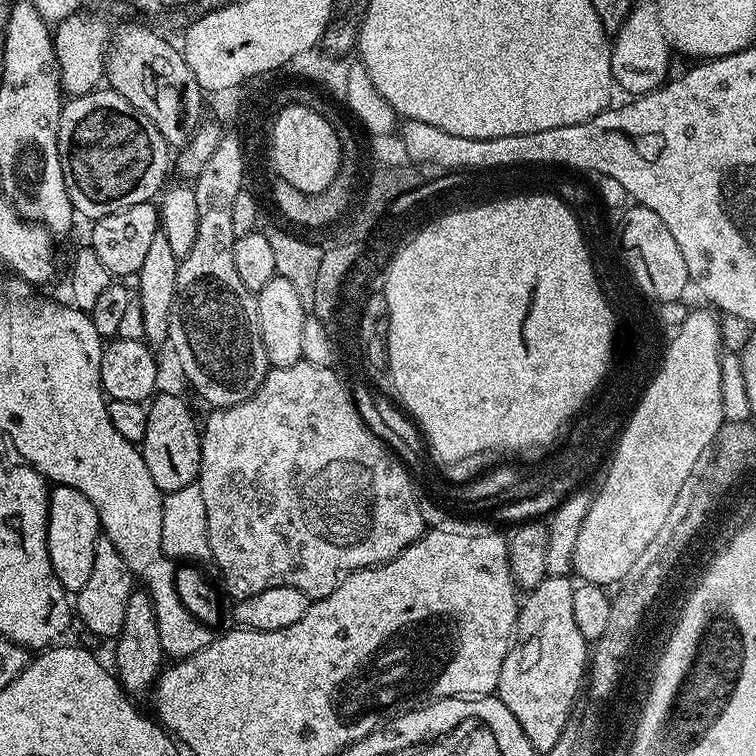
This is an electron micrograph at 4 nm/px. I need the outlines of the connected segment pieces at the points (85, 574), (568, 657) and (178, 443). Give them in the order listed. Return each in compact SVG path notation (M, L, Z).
M55 485L48 493L48 553L50 566L70 594L78 593L90 578L94 566L94 542L102 534L98 510L90 503L90 498L82 490L70 486Z
M547 575L525 595L528 596L525 600L523 597L520 614L516 617L514 639L502 662L496 687L498 699L510 710L510 714L514 714L514 718L518 718L518 726L522 726L526 738L530 738L530 746L534 746L538 754L548 753L569 727L572 707L576 699L582 696L586 673L589 671L590 644L582 638L574 622L574 584L570 581L568 576Z
M157 391L147 401L148 417L146 418L146 438L142 445L146 470L150 470L150 478L154 478L154 486L165 494L174 490L182 490L186 486L197 483L200 474L200 433L198 420L192 417L188 404L180 396L172 392Z

